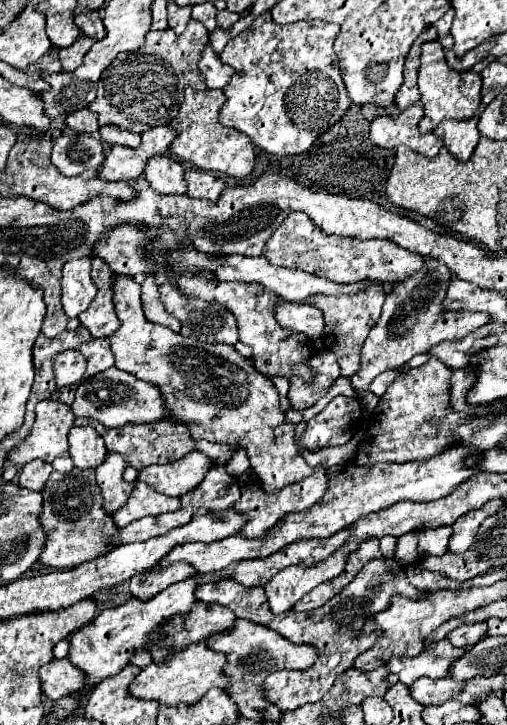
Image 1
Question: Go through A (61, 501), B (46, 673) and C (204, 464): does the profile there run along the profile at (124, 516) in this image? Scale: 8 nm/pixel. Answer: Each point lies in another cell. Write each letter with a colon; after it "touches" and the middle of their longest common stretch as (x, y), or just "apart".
A: touches (115, 523)
B: apart
C: touches (156, 489)

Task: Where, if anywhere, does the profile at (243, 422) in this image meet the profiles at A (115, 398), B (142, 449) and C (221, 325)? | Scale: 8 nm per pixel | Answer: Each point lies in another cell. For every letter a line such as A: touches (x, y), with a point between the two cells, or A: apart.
A: touches (150, 383)
B: touches (188, 429)
C: touches (203, 341)

